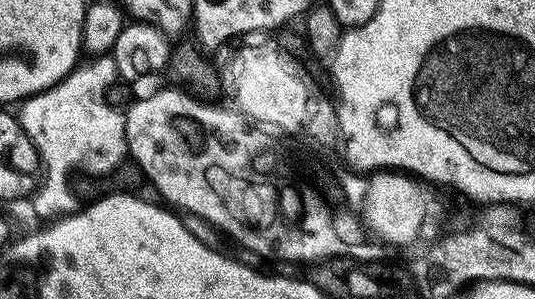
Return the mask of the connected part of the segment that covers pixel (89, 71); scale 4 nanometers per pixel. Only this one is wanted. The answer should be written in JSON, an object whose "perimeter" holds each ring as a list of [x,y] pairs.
{"perimeter":[[[109,53],[90,59],[93,59],[90,63],[82,62],[74,67],[66,79],[51,89],[31,95],[20,104],[21,128],[31,137],[41,158],[43,174],[31,196],[34,213],[45,219],[41,221],[52,221],[78,210],[79,202],[69,184],[76,171],[85,175],[109,175],[127,159],[125,116],[105,97],[109,86],[118,82],[117,66]]]}

